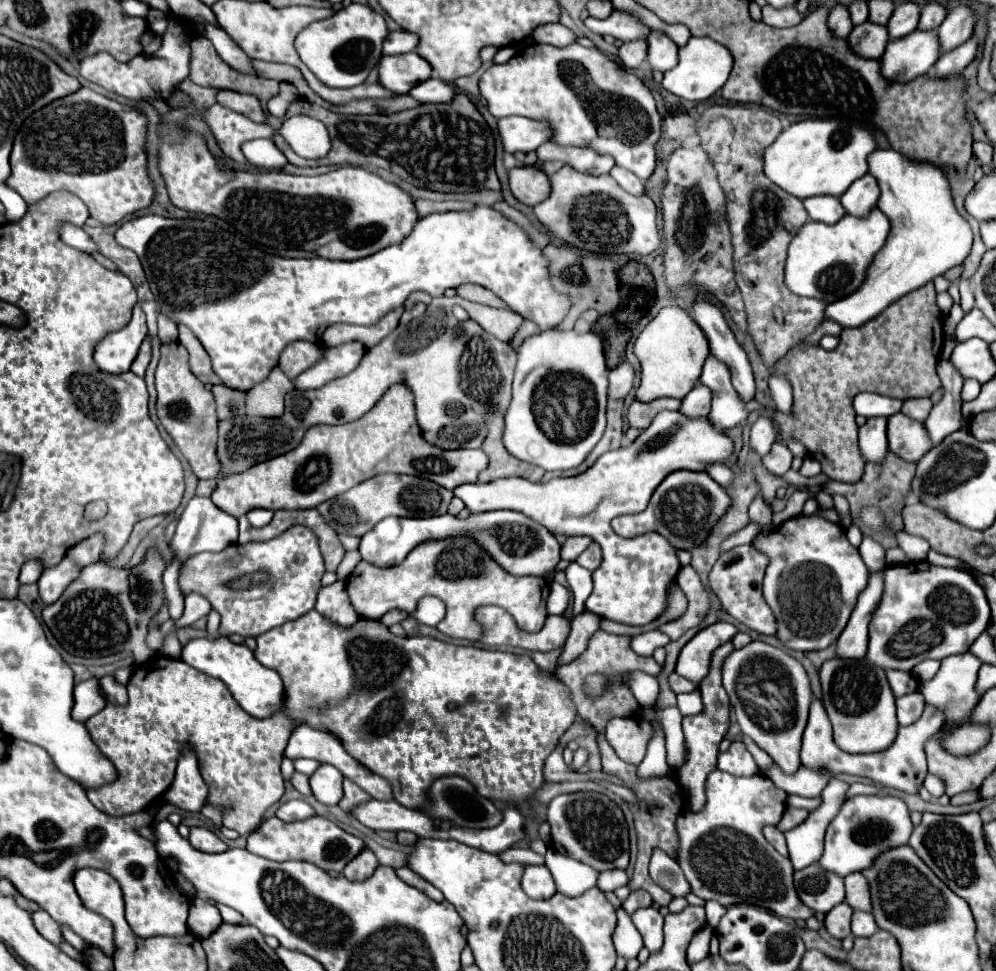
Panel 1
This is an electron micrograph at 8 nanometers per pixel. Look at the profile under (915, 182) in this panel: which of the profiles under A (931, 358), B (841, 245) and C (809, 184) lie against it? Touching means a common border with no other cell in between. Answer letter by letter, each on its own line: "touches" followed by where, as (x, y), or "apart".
A: touches (887, 306)
B: touches (874, 257)
C: touches (868, 160)

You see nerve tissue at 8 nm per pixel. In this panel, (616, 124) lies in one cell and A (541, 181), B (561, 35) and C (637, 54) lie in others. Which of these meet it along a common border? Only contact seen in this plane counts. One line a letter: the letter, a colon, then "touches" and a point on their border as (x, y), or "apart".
A: apart
B: touches (552, 44)
C: touches (624, 66)

